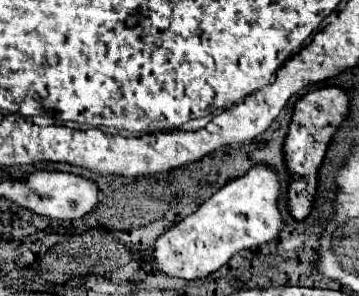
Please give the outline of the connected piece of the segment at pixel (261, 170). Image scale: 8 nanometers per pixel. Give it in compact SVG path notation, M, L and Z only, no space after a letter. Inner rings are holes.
M258 164L248 174L230 180L194 214L186 216L156 240L152 250L154 270L172 278L198 280L220 270L236 252L274 240L284 226L278 196L276 172L266 164Z

